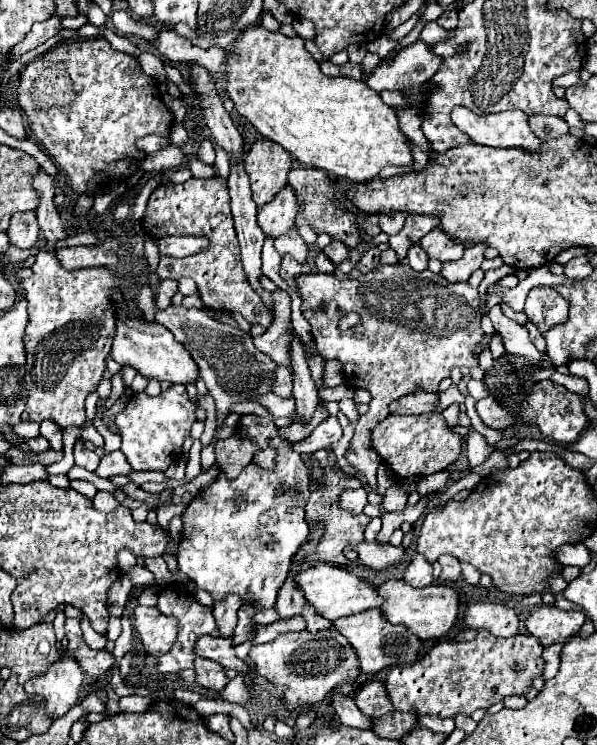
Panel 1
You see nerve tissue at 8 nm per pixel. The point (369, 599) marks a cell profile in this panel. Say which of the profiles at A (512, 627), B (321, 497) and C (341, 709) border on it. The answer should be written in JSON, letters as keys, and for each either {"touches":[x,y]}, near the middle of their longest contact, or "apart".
{"A":"apart","B":{"touches":[326,563]},"C":"apart"}

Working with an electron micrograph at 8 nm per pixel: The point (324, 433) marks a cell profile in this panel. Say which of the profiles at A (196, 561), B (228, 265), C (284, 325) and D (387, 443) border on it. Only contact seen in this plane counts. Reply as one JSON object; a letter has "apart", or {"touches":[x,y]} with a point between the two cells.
{"A":{"touches":[296,450]},"B":"apart","C":"apart","D":"apart"}

